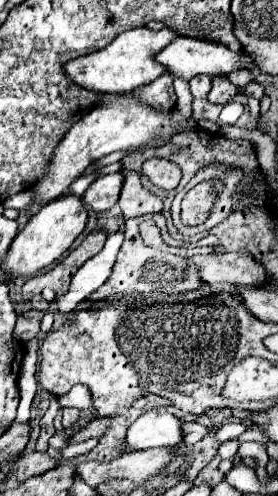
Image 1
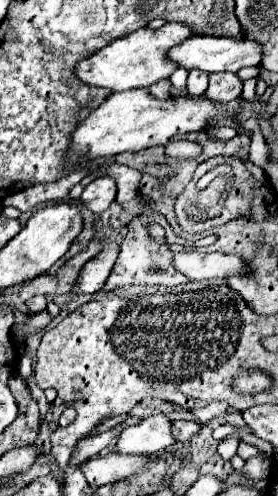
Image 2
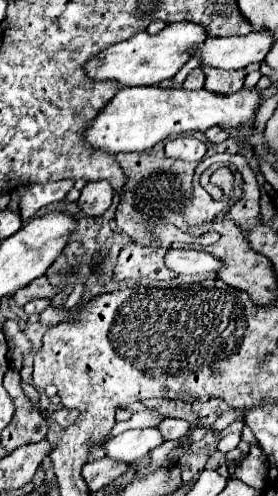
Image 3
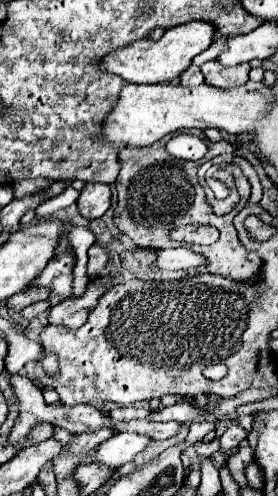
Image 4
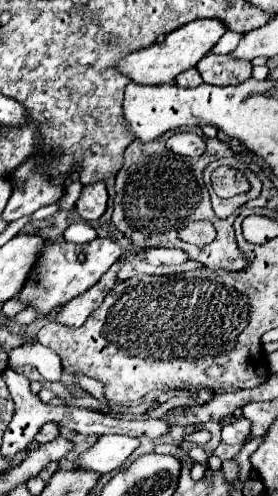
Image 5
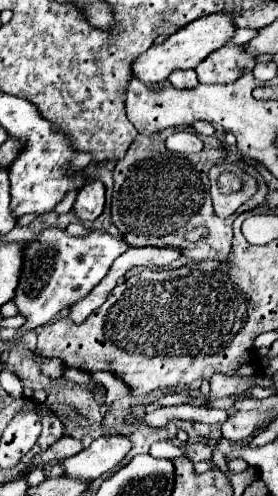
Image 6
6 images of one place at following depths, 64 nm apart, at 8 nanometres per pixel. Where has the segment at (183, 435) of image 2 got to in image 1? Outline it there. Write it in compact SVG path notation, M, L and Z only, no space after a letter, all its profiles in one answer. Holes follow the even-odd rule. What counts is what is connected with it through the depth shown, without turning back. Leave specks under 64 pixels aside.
M184 422L184 426L182 426L182 434L184 434L186 444L194 444L194 442L202 440L206 436L206 432L208 432L208 428L198 422Z

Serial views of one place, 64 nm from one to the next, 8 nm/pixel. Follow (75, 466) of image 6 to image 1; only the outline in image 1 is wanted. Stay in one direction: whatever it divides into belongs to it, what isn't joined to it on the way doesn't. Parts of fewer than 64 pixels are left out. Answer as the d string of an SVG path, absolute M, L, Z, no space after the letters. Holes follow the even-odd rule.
M170 410L144 412L126 432L126 446L130 450L148 450L162 446L176 446L182 442L180 420Z

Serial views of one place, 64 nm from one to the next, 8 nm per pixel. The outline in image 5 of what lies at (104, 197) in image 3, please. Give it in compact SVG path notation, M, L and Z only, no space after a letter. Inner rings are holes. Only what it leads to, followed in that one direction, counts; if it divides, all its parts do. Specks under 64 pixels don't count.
M96 182L96 184L90 184L90 186L82 188L82 194L76 202L76 212L84 220L96 220L104 214L106 202L108 202L106 184Z

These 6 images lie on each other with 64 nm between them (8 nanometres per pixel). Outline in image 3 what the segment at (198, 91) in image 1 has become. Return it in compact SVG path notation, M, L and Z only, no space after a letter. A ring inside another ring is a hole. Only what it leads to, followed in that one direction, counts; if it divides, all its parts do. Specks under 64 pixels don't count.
M194 68L194 70L188 74L188 78L184 80L182 86L188 88L188 90L198 90L198 88L202 88L202 86L204 86L204 72L202 72L202 68Z

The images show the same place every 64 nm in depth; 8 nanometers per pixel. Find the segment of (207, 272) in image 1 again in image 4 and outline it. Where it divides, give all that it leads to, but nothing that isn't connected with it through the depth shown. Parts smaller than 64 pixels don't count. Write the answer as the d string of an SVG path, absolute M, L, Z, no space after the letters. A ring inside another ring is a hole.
M170 248L170 250L156 250L156 266L166 270L180 270L180 268L198 268L204 266L204 256L194 254L188 248Z

